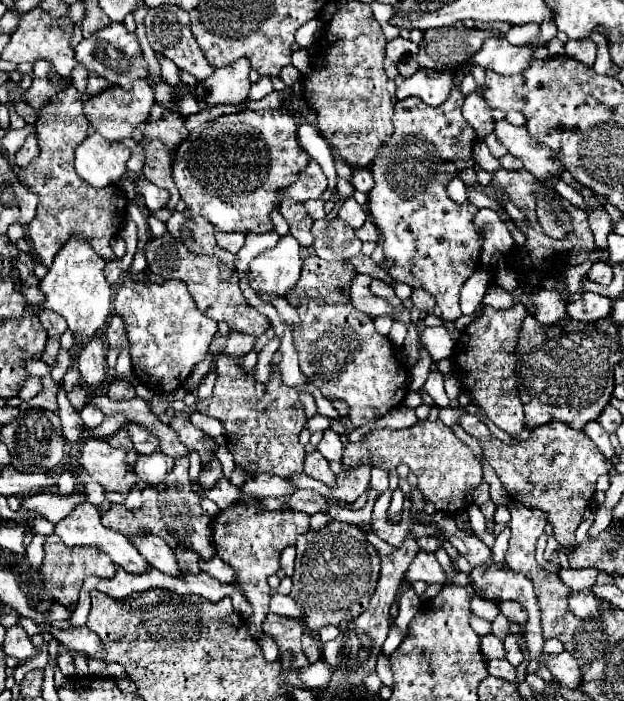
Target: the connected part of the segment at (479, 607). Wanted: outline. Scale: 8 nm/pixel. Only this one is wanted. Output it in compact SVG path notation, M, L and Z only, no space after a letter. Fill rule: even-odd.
M472 595L470 599L472 603L472 613L486 619L486 621L494 621L494 617L498 615L498 605L494 605L494 601L486 601L484 597L478 597L478 595Z

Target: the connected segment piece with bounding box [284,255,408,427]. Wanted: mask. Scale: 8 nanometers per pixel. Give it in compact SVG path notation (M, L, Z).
M310 255L302 263L302 277L298 285L290 289L284 297L300 317L300 327L294 329L294 347L300 357L300 369L308 377L312 385L318 385L322 393L330 399L342 399L350 405L348 419L354 427L362 427L368 421L384 417L390 409L398 407L406 395L408 387L408 367L404 367L394 353L394 345L388 337L380 335L374 329L374 321L370 315L358 311L350 301L350 283L352 283L352 267L346 267L344 261L324 261L316 255Z

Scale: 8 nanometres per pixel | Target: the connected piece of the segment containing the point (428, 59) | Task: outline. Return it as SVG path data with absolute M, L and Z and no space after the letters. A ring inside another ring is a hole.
M454 23L440 29L428 29L420 43L418 63L426 69L450 71L458 65L468 63L488 37L500 35L496 35L494 31L466 29L462 23Z

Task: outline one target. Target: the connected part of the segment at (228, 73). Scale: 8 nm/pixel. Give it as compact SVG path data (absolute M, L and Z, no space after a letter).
M238 59L226 69L216 69L202 85L196 85L194 95L204 105L222 105L232 103L238 105L248 99L250 79L248 79L250 63L248 59Z

